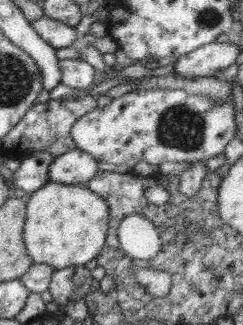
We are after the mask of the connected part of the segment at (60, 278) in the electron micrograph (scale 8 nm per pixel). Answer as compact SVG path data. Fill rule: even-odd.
M71 265L55 269L52 274L49 292L57 304L73 304L84 298L91 288L91 270L85 265Z

